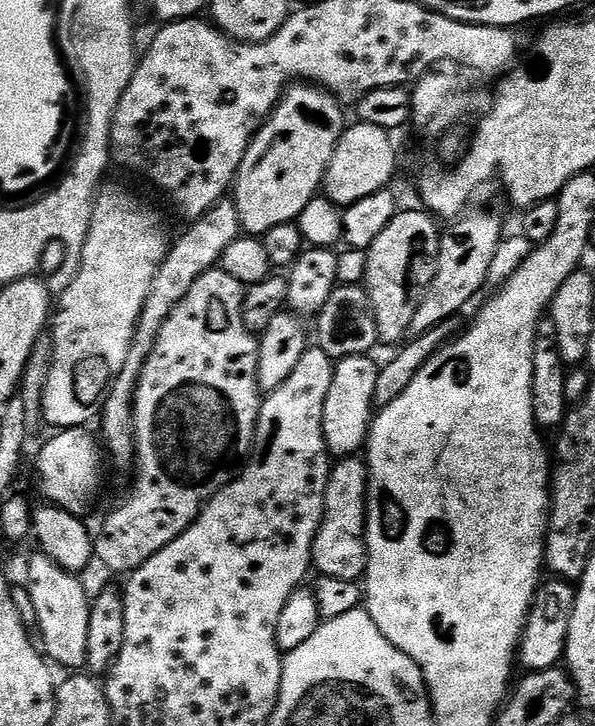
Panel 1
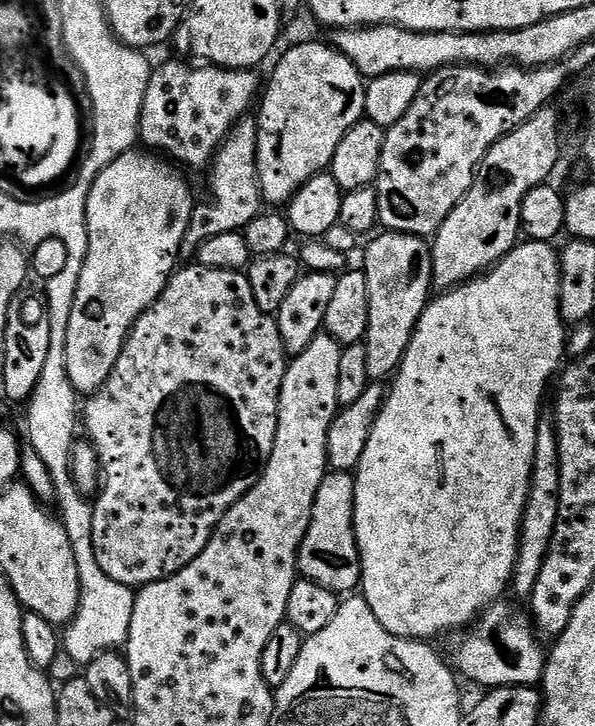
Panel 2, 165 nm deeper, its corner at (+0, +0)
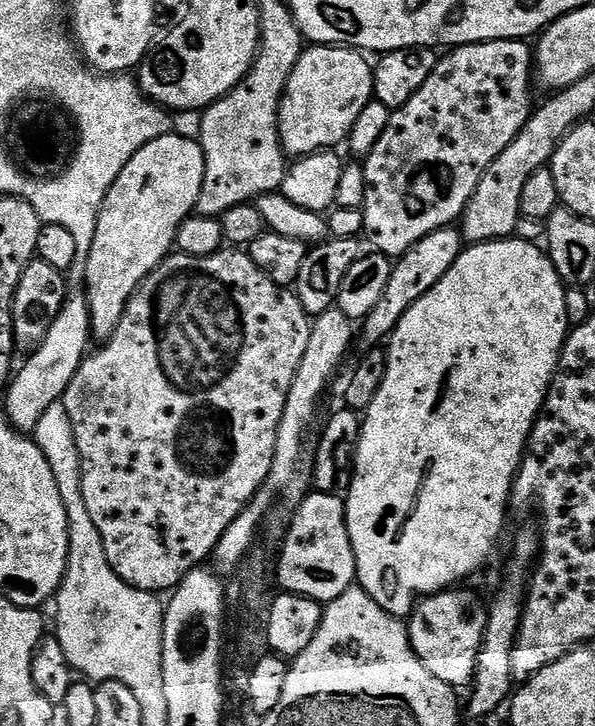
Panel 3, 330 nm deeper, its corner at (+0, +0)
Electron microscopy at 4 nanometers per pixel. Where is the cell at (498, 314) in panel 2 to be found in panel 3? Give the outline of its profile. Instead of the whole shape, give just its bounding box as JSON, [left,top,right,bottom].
[344,238,568,616]

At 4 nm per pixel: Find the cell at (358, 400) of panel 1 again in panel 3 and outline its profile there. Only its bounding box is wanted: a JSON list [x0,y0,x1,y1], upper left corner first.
[358,226,461,350]

